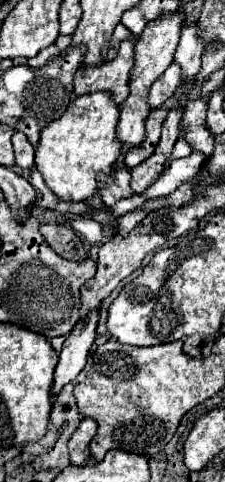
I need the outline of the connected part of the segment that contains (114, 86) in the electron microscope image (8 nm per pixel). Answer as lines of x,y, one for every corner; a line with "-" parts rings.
122,41
116,59
106,61
100,67
84,65
74,75
74,93
76,97
88,95
94,91
108,91
116,105
122,105
128,97
128,79
134,63
134,43

